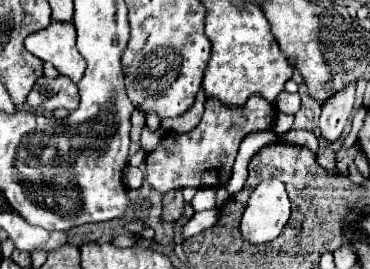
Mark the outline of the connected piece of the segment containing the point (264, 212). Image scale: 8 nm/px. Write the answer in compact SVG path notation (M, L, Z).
M278 179L262 181L252 192L241 219L241 233L250 243L273 241L289 221L289 199L285 185Z

